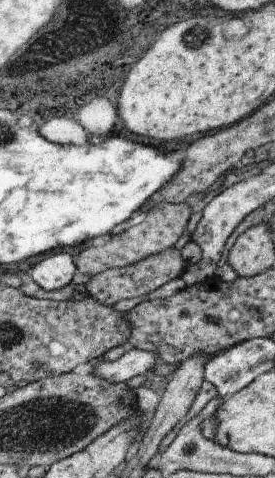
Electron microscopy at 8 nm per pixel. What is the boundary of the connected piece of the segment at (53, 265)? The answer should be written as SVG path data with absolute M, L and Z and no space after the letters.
M61 252L49 255L34 266L26 265L25 270L39 287L53 291L72 283L77 268L71 255Z

